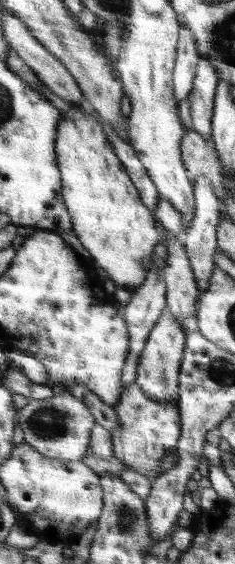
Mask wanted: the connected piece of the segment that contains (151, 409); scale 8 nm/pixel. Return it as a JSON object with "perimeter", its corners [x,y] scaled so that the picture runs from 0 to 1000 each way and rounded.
{"perimeter":[[[587,681],[549,683],[523,691],[515,709],[481,720],[489,730],[511,743],[511,757],[481,761],[477,770],[477,809],[519,814],[536,821],[536,828],[570,833],[638,851],[664,849],[672,842],[689,842],[681,830],[681,814],[706,805],[732,801],[770,775],[770,732],[762,725],[762,702],[749,700],[749,713],[702,713],[689,716],[672,711],[630,707],[596,691]]]}

